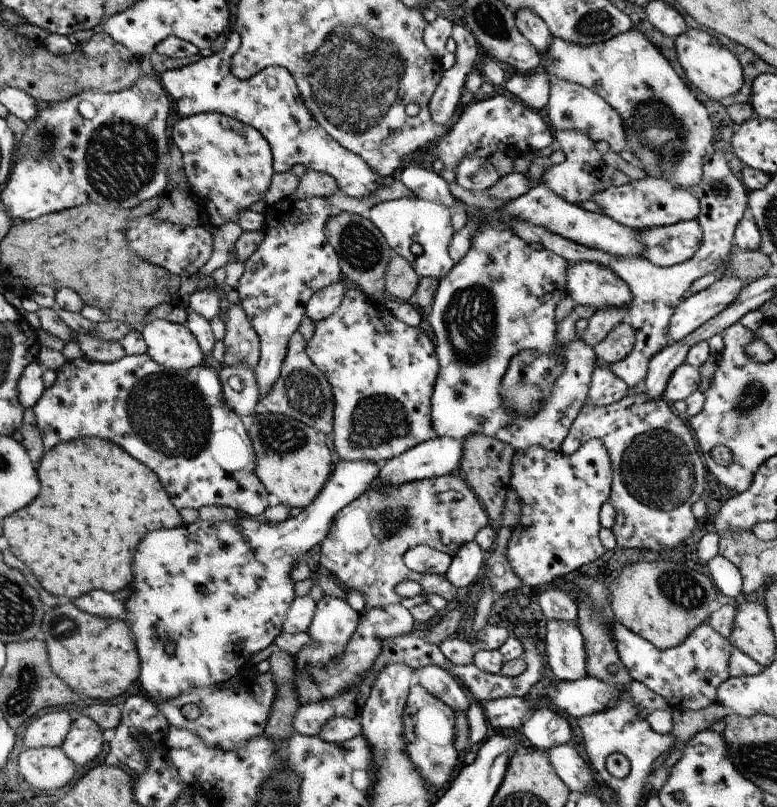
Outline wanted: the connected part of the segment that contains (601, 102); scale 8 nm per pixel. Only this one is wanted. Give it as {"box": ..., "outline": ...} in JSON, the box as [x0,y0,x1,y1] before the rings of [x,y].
{"box":[548,76,628,153],"outline":[[[549,76],[549,80],[548,118],[552,122],[552,128],[558,128],[558,130],[576,128],[580,132],[586,132],[588,138],[592,138],[595,143],[608,142],[610,151],[619,153],[624,149],[628,150],[628,140],[626,140],[626,134],[624,134],[620,114],[597,92],[573,82],[560,80],[556,76]]]}

